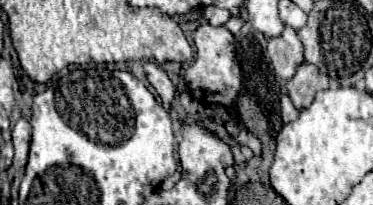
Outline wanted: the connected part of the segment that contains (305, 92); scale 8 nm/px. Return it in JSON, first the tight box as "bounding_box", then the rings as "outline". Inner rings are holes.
{"bounding_box":[286,63,330,109],"outline":[[[302,63],[296,69],[294,79],[286,83],[288,95],[290,95],[292,103],[296,105],[296,109],[310,107],[316,91],[322,91],[322,89],[328,89],[328,87],[330,87],[330,77],[320,73],[318,67],[310,65],[310,63]]]}

